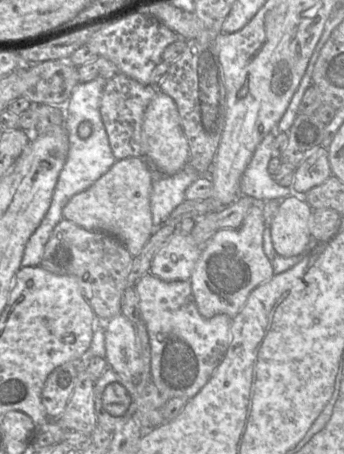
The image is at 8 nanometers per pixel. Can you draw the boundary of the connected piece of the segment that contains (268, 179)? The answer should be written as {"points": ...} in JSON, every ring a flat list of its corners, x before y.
{"points":[[272,133,264,137,241,177,241,195,251,197,258,203,293,196,292,187,280,186,268,172,269,161,273,158,275,138]]}

